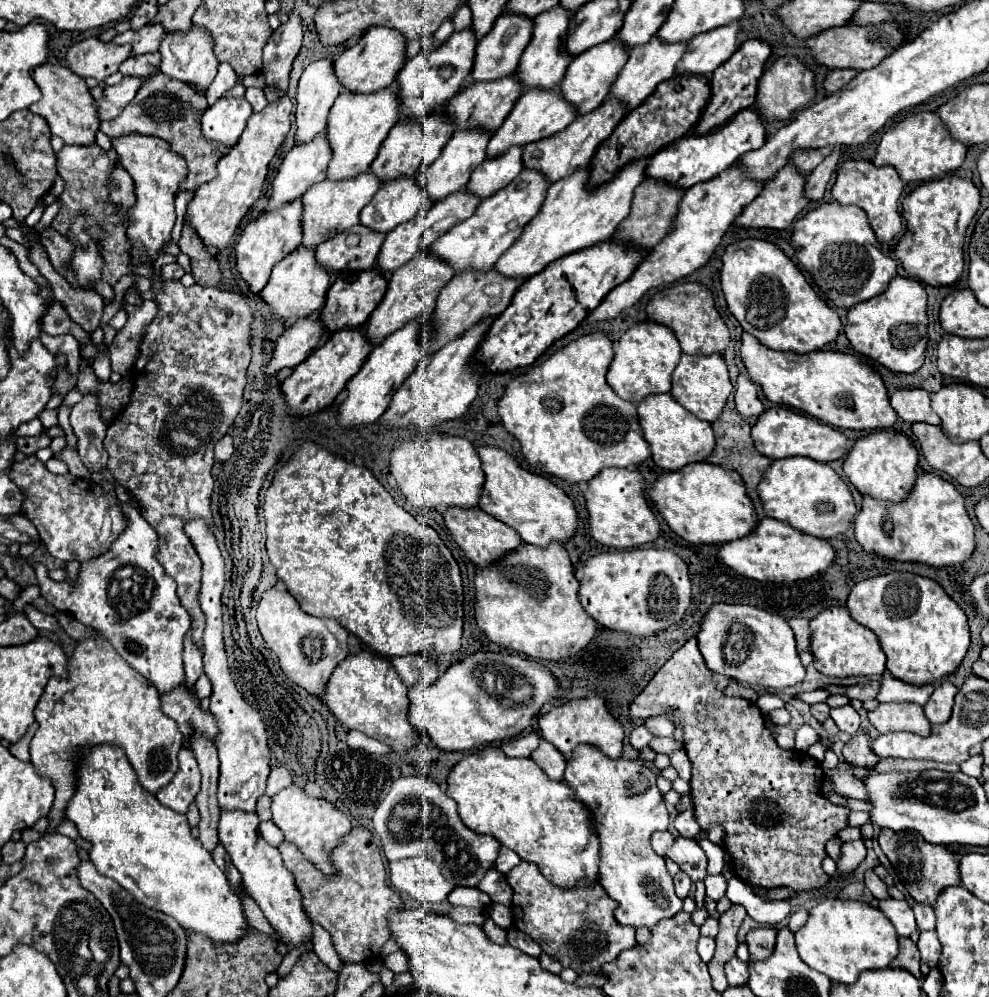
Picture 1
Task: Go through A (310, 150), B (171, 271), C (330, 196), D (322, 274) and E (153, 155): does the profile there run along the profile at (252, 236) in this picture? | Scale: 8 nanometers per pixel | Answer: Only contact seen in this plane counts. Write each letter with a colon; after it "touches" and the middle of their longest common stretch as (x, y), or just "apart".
A: touches (283, 204)
B: apart
C: touches (300, 221)
D: touches (275, 264)
E: apart

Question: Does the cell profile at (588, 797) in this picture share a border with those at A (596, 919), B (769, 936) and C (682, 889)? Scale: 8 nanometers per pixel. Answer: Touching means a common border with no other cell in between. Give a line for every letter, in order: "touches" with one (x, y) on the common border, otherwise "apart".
A: touches (616, 906)
B: apart
C: touches (675, 890)

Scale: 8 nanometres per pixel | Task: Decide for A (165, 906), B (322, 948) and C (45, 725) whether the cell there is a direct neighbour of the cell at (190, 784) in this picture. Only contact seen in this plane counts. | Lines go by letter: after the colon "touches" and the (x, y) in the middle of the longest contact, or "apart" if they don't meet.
A: touches (167, 806)
B: apart
C: touches (175, 772)

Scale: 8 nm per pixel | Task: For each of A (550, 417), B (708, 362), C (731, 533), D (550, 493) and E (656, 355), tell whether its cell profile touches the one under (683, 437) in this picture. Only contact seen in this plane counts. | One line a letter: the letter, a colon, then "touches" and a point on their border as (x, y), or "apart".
A: touches (641, 431)
B: touches (688, 409)
C: touches (684, 465)
D: apart
E: touches (653, 393)

